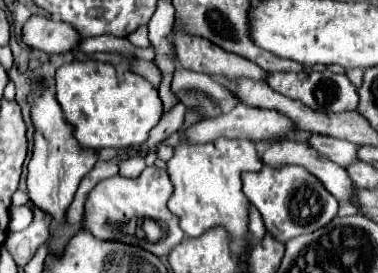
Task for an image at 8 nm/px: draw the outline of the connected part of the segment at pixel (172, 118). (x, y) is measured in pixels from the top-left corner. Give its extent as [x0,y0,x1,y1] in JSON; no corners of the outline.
[141,101,186,149]

